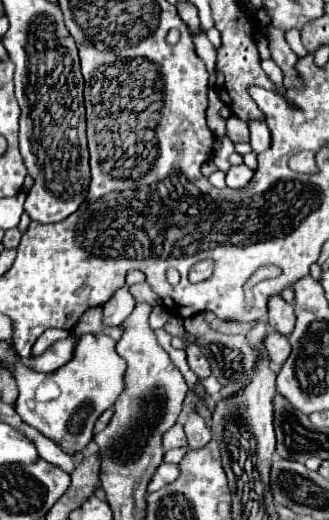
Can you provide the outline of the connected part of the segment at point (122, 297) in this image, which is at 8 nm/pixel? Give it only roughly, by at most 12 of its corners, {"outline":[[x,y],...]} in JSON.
{"outline":[[121,287],[103,305],[103,325],[117,327],[131,315],[135,299]]}

